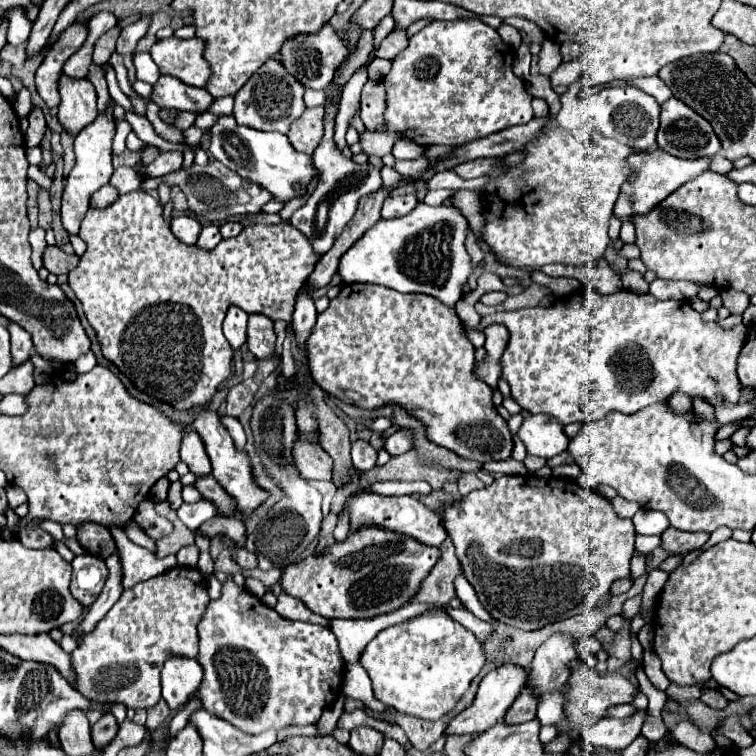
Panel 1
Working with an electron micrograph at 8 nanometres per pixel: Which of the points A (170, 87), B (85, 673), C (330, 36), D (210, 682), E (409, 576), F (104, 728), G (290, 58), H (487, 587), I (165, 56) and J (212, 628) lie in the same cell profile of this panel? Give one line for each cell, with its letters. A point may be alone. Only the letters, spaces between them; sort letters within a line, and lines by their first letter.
A
B
C G
D J
E
F
H
I

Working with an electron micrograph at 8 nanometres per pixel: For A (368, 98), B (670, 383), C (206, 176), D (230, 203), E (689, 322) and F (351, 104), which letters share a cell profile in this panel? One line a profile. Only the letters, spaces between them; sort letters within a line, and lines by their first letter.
A
B E
C D
F

